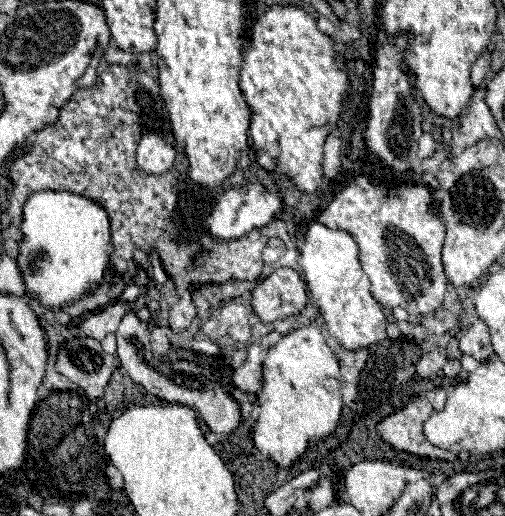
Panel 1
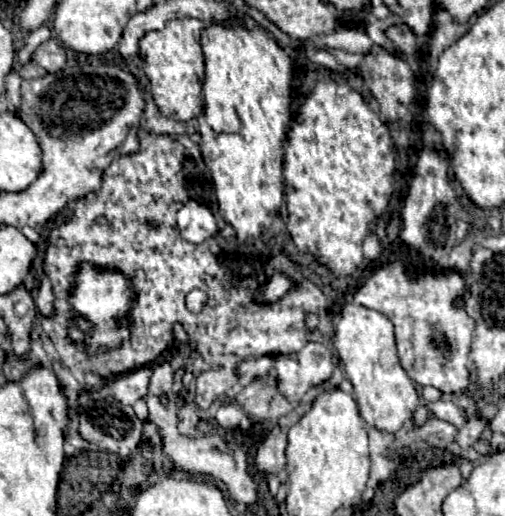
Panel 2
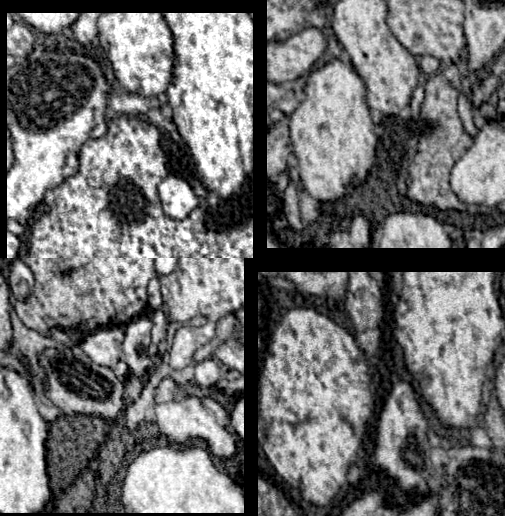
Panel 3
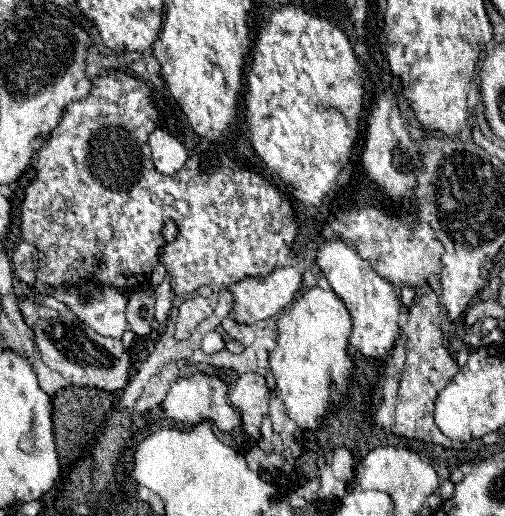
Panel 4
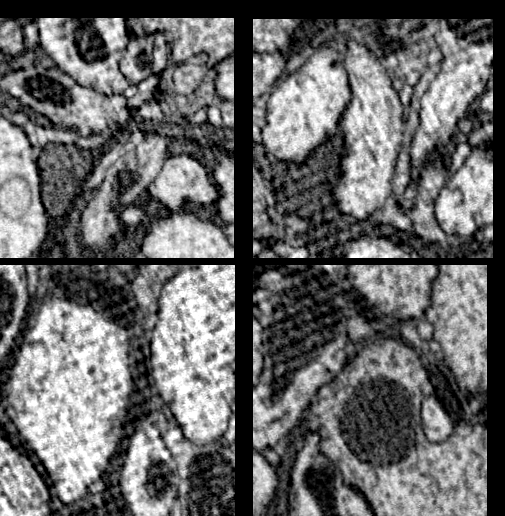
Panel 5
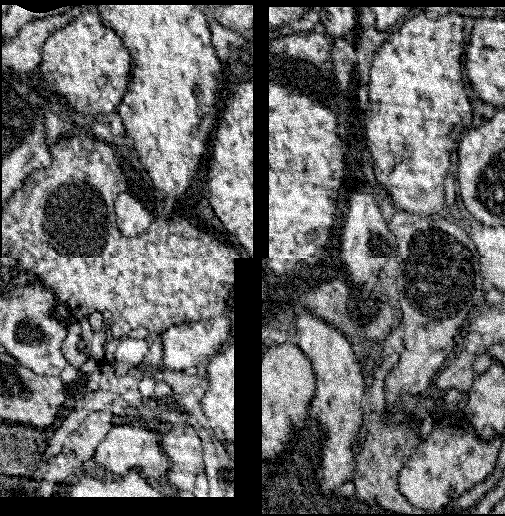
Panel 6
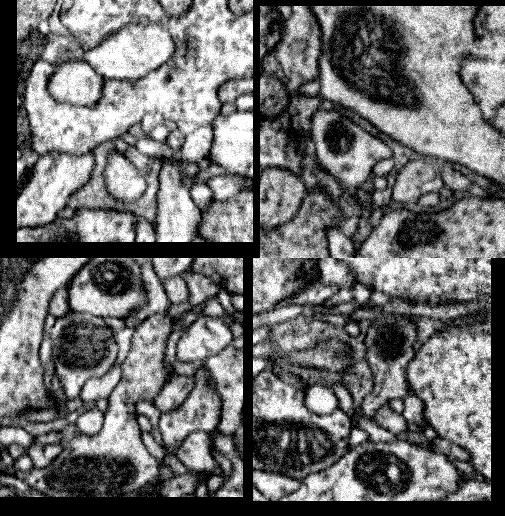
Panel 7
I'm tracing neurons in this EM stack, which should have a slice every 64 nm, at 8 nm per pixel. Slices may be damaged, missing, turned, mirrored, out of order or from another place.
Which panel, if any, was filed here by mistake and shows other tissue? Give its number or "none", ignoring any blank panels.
7

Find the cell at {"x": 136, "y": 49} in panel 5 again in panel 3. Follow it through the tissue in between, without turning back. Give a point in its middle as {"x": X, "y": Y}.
{"x": 138, "y": 334}

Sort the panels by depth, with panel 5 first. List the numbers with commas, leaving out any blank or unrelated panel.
5, 6, 4, 3, 2, 1

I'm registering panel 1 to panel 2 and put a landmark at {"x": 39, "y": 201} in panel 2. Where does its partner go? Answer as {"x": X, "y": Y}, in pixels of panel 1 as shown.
{"x": 0, "y": 139}

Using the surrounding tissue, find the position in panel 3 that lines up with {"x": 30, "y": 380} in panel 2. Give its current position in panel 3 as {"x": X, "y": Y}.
{"x": 8, "y": 353}

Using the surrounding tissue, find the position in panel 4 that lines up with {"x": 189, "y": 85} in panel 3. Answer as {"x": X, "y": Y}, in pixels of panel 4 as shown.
{"x": 175, "y": 41}

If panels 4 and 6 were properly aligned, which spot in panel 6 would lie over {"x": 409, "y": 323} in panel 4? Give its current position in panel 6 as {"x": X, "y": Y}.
{"x": 374, "y": 389}

